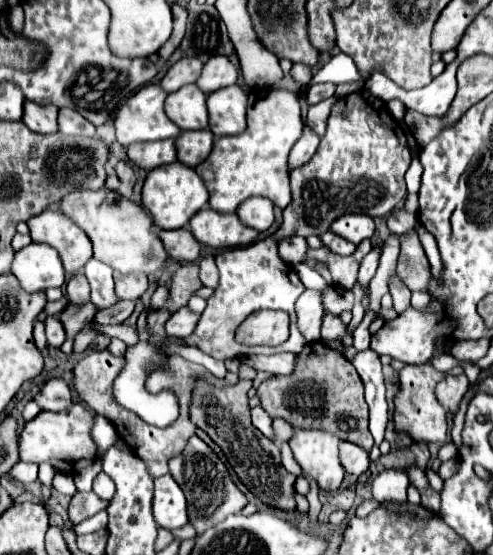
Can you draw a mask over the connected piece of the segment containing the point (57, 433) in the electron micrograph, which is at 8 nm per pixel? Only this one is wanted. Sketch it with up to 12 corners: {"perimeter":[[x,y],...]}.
{"perimeter":[[74,402],[24,424],[22,462],[74,474],[94,456],[94,412]]}

